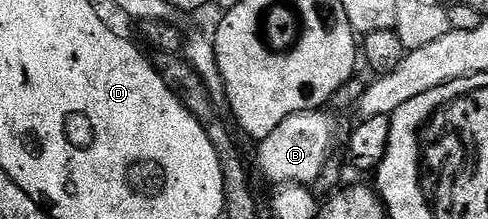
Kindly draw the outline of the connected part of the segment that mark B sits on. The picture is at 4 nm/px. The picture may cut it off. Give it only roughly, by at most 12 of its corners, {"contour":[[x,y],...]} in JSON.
{"contour":[[326,111],[293,114],[258,141],[280,185],[311,186],[328,164]]}

